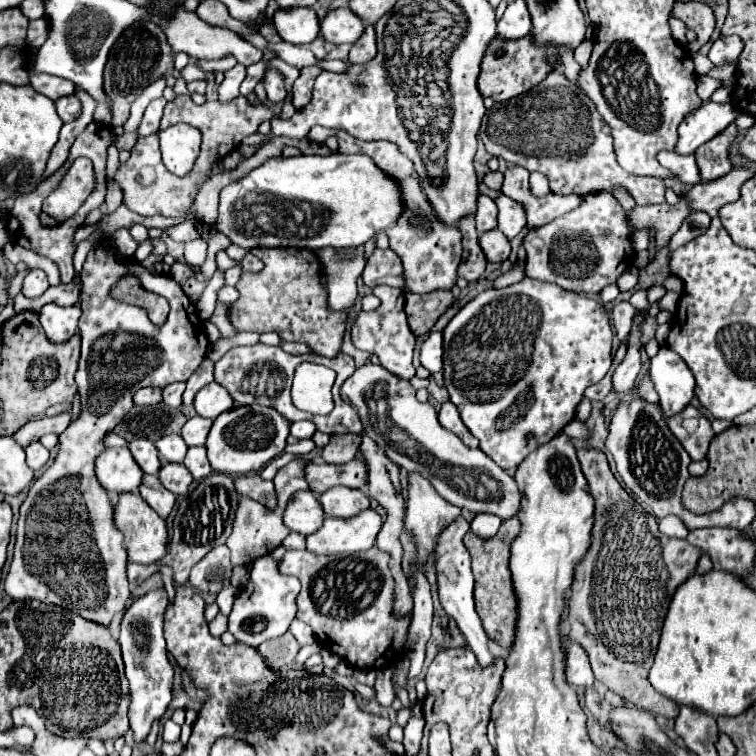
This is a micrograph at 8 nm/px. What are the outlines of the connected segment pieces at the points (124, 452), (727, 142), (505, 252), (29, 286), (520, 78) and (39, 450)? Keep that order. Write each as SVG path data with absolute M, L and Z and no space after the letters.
M106 448L100 452L94 472L102 488L114 492L134 492L144 476L128 448Z
M732 122L718 138L706 142L702 150L696 150L696 162L702 170L702 180L714 180L732 170L730 148L738 136L738 126Z
M488 230L480 236L480 246L486 254L488 262L504 262L510 256L510 242L500 230Z
M32 270L26 278L24 278L24 286L22 286L22 294L26 298L38 298L46 292L46 288L49 287L48 280L46 280L46 274L42 270Z
M496 36L494 40L490 40L484 58L482 58L482 72L478 76L478 90L484 96L490 96L496 102L504 102L510 100L526 90L530 90L532 86L536 86L538 82L542 82L548 72L552 71L552 64L555 63L557 58L557 50L544 44L544 46L536 46L534 38L524 36L518 40L506 40Z
M40 442L26 446L26 454L28 454L28 464L32 470L42 470L50 458L50 452Z

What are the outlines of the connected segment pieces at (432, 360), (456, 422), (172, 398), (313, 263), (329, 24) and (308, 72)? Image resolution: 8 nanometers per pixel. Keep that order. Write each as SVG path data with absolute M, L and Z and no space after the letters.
M430 332L426 342L422 344L420 362L432 374L442 370L442 334L440 332Z
M444 402L444 404L442 404L440 414L438 414L438 420L440 420L442 428L454 432L466 446L478 448L478 440L466 430L466 426L464 426L464 422L460 420L460 414L458 414L458 410L456 410L456 406L454 406L452 402Z
M176 382L176 384L170 384L162 390L162 396L164 396L164 404L168 406L180 406L182 404L182 392L184 392L186 384L184 382Z
M254 248L250 250L264 262L264 270L258 274L244 272L238 282L240 298L230 304L228 318L238 332L276 332L286 342L306 342L316 354L334 358L340 352L346 312L330 312L326 308L326 290L320 286L320 262L310 250L286 250L286 248Z
M336 8L330 10L324 20L320 22L320 34L326 42L332 44L344 44L344 42L356 42L358 36L364 32L362 20L356 18L354 12L348 8Z
M308 66L308 68L302 68L300 72L300 78L294 82L294 106L296 108L302 108L310 102L312 98L312 86L314 86L314 80L316 76L322 72L320 66Z

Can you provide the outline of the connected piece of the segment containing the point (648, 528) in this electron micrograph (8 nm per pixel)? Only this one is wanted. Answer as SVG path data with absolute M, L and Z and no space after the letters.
M580 448L578 460L594 496L596 510L590 548L574 568L572 596L568 602L570 640L582 644L590 656L594 676L610 690L616 690L616 694L640 710L676 718L680 706L650 686L648 670L654 662L660 628L672 594L696 570L700 550L686 540L668 538L658 530L656 518L642 512L614 478L604 452Z

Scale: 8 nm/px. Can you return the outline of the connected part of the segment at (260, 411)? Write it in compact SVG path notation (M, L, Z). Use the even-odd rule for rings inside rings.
M236 406L232 410L222 412L206 438L208 460L214 472L230 474L230 476L244 476L260 472L272 458L280 456L286 446L286 438L290 432L290 422L280 416L274 408L268 406Z

